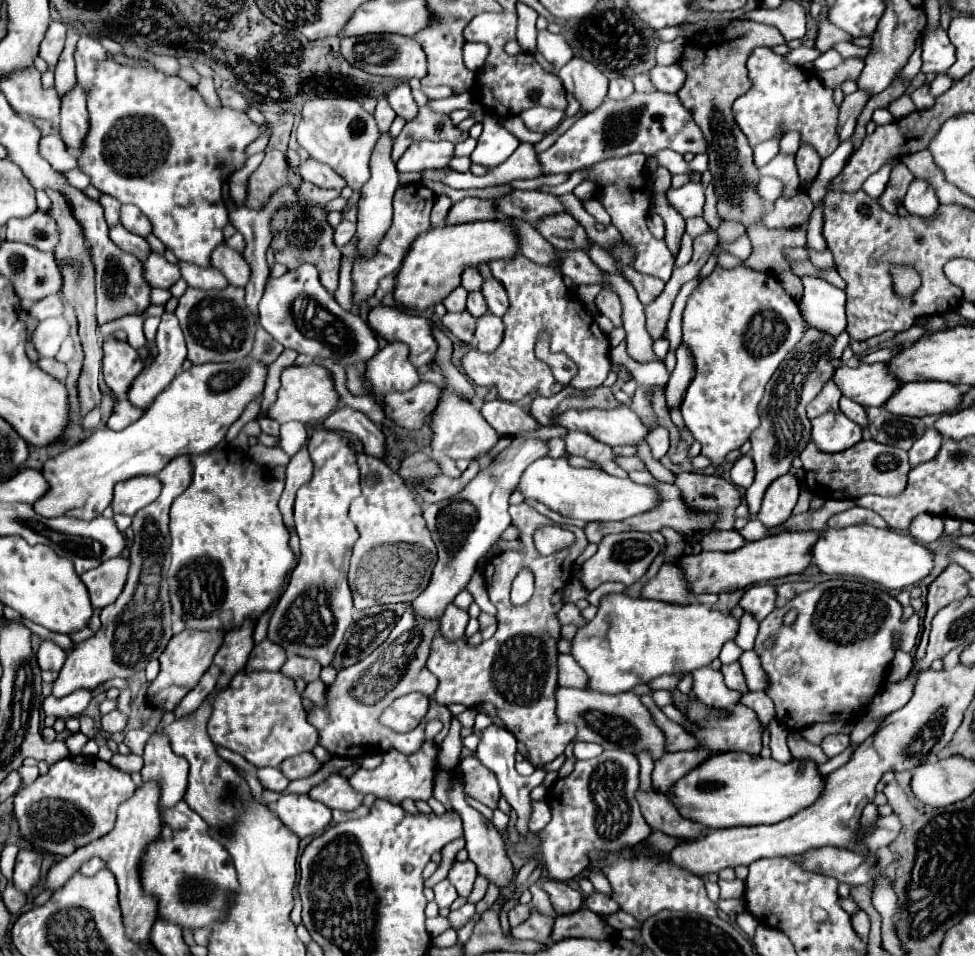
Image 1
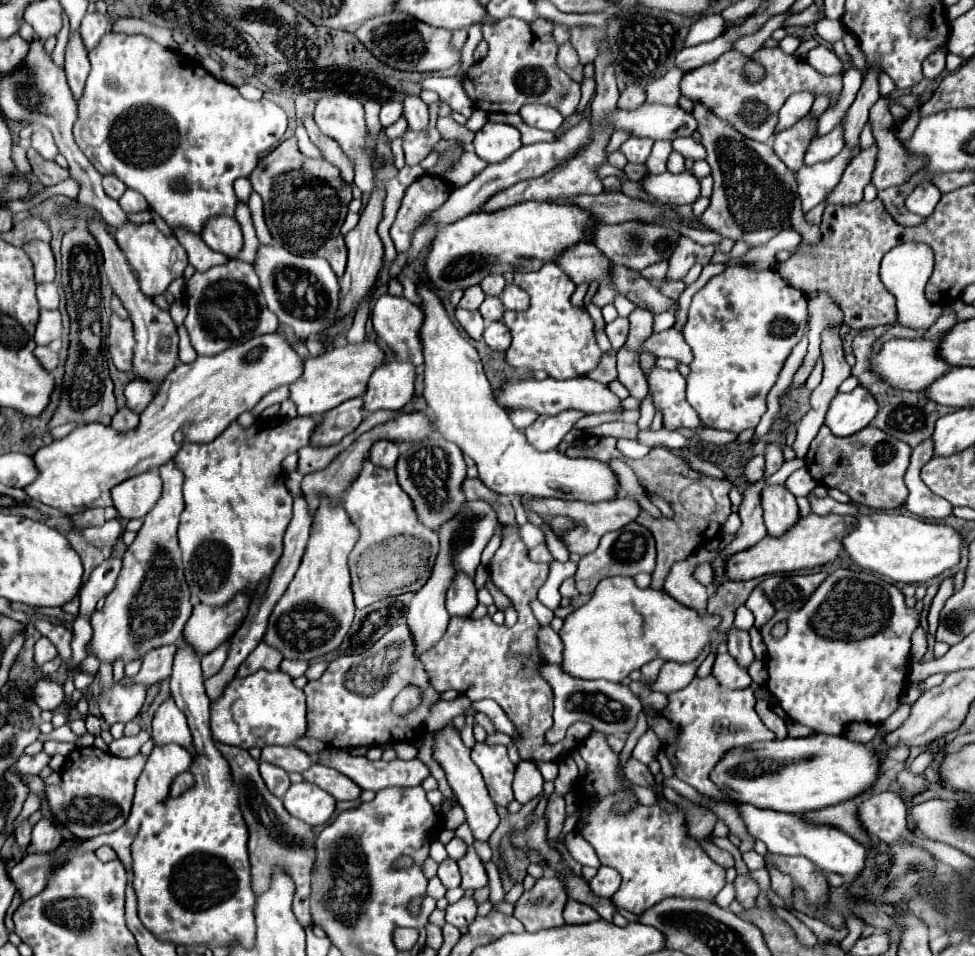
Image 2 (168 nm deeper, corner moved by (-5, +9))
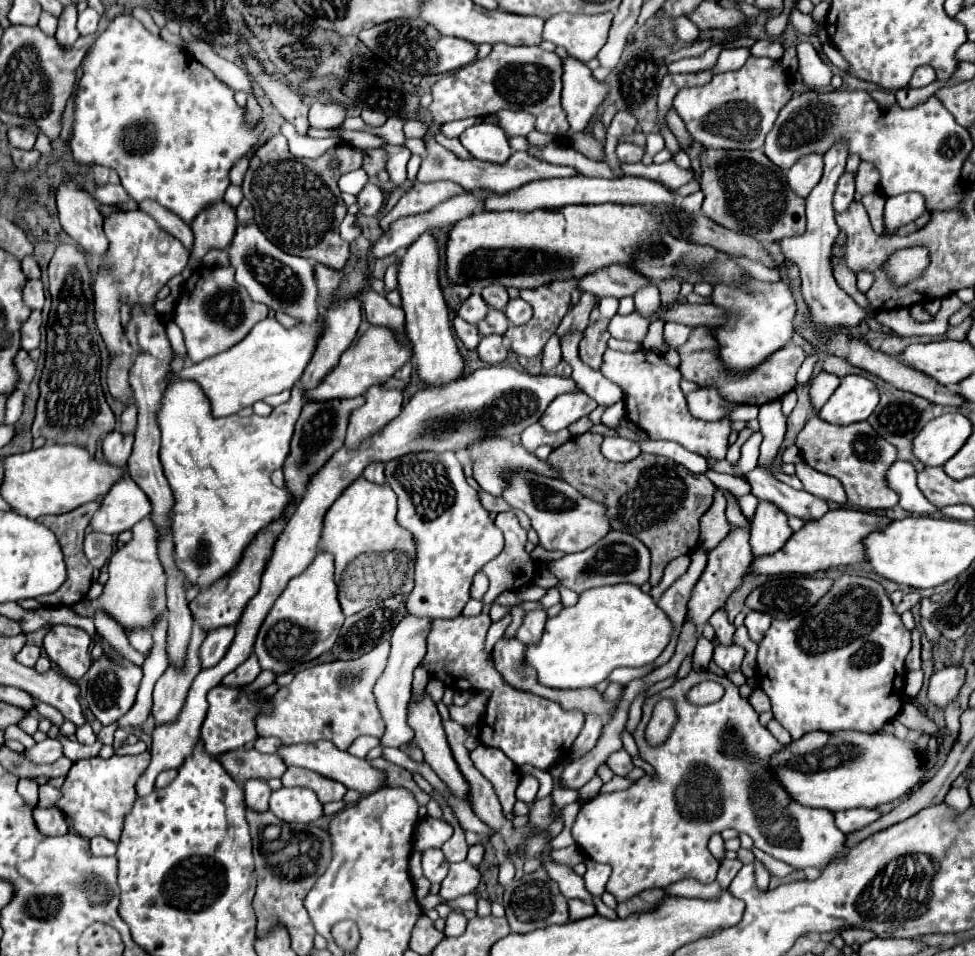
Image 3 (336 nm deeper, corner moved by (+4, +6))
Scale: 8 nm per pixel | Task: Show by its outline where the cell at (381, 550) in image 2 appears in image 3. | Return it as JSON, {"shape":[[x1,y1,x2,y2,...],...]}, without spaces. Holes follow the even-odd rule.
{"shape":[[363,476,351,482,345,492,335,500,335,504,325,514,323,526,323,550,335,556,335,584,339,588,339,602,345,616,351,616,369,606,371,600,387,600,395,594,407,596,413,588,413,574,415,574,415,542,411,532,399,528,397,520,397,496,391,486,385,484,371,484]]}

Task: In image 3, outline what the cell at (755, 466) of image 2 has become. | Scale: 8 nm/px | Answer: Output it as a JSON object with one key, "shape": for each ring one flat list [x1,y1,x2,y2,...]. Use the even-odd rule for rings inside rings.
{"shape":[[757,466,755,470,747,472,747,482,753,488,753,496,759,500,773,502,777,508,787,512,789,516,797,516,805,522,819,520,823,514,829,512,829,506,825,500,805,492,805,490,793,490,787,484,779,482,769,470]]}

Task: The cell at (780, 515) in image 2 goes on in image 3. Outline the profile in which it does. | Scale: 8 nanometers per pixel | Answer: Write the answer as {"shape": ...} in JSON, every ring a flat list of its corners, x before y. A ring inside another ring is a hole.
{"shape":[[759,502,757,510,755,510,755,516,751,520,751,548,753,548,753,554,755,556,763,556,763,554,773,554,777,552,785,540,793,534,791,526,787,524,787,514,783,510,779,510,775,504,771,502]]}

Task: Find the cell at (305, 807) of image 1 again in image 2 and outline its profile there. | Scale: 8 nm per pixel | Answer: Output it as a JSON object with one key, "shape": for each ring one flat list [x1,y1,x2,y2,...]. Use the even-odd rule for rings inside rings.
{"shape":[[306,781,290,785,290,789,282,797,282,801,284,801,286,811,292,817,300,817,300,821,304,821,312,827,328,823,328,819,332,817,332,813,336,809,334,807,336,801,332,799,332,795,328,795,318,785,312,785]]}

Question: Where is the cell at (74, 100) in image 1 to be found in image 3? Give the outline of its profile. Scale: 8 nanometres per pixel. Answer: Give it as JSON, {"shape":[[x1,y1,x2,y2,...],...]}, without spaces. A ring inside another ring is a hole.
{"shape":[[71,4,71,8,67,6,59,18,59,28,55,34,55,40,59,42,59,46,71,48,75,44,75,40,79,38,75,24,77,24,77,8,75,8,75,4]]}

